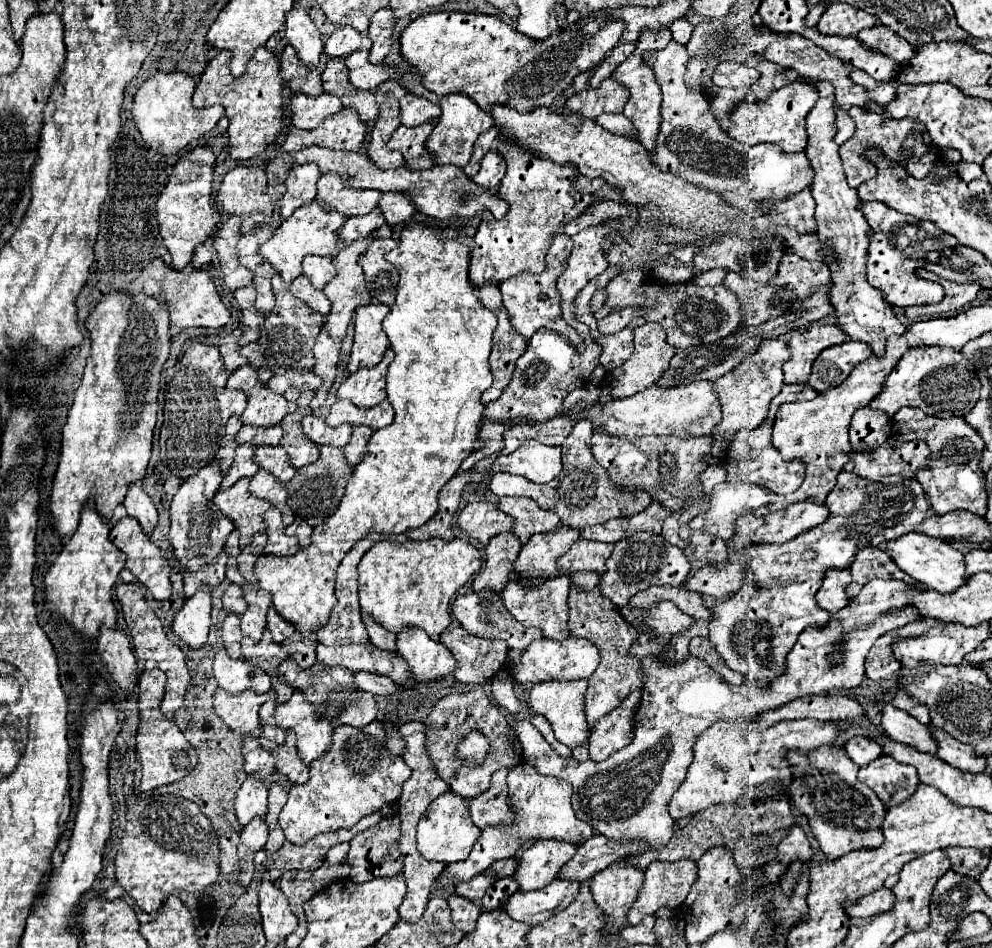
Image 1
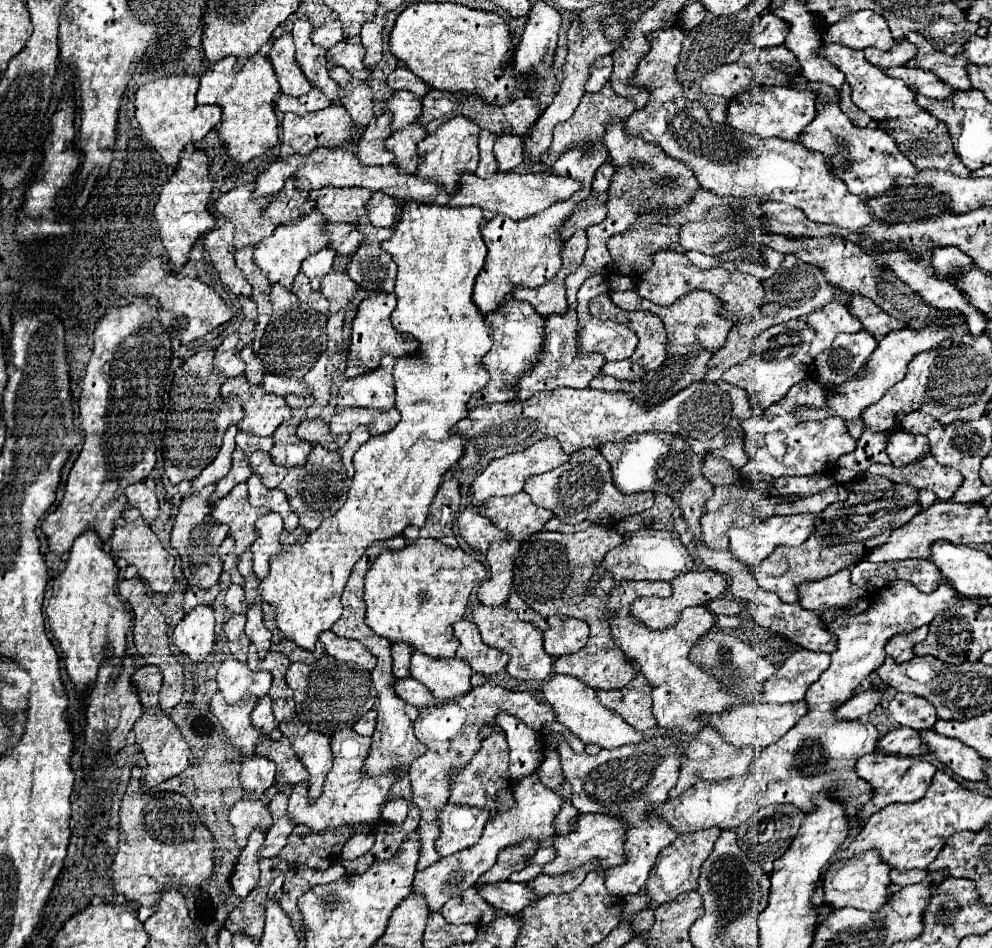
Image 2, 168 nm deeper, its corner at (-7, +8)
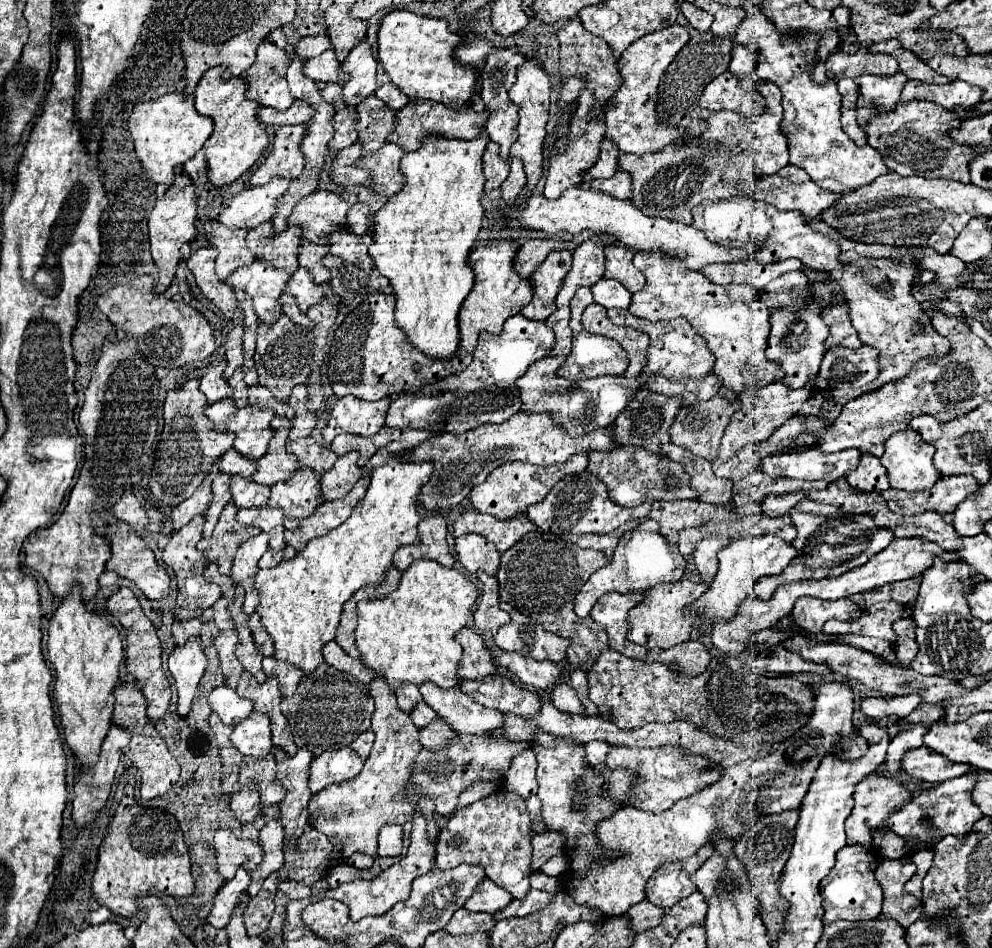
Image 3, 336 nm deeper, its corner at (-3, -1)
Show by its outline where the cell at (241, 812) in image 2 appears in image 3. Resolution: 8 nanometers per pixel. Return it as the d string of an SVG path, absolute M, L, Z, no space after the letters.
M219 828L215 832L215 850L217 850L217 866L225 880L233 878L237 868L245 866L245 870L253 870L263 858L263 848L259 842L249 838L239 838L229 828Z

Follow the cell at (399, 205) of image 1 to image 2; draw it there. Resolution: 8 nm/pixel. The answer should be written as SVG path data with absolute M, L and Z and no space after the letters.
M377 191L371 195L371 201L367 205L367 219L375 227L393 227L397 219L397 209L399 203L395 199Z

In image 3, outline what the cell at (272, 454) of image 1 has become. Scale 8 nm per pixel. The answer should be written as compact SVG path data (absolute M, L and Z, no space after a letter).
M235 474L231 478L231 494L237 508L251 508L251 506L265 506L269 500L271 488L265 484L257 484L251 478L243 478Z

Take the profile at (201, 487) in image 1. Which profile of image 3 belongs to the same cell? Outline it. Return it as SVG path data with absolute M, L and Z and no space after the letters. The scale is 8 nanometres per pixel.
M203 516L193 518L187 526L183 526L181 530L177 530L171 540L167 542L165 550L163 550L163 562L167 566L171 566L175 570L177 582L179 582L179 596L175 602L175 618L177 620L187 620L187 618L197 618L201 616L201 612L205 608L209 608L211 604L215 604L221 596L221 586L219 584L211 584L205 582L205 568L207 568L207 560L205 560L205 552L197 548L197 542L201 540L201 532L203 532Z

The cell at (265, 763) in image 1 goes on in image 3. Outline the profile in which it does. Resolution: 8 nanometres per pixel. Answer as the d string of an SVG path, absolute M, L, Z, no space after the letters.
M247 784L247 786L241 786L237 792L233 792L231 810L239 822L243 822L243 824L253 822L261 810L257 784Z

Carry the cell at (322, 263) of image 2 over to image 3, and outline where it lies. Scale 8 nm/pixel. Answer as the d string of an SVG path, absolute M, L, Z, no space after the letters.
M299 266L297 272L293 274L293 278L289 280L289 292L293 292L293 296L297 298L301 312L307 312L309 306L321 302L321 298L323 298L321 284L313 282L311 272L303 266Z

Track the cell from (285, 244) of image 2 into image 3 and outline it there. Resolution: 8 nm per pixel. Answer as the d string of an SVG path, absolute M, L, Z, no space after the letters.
M255 260L237 268L225 282L229 286L245 290L253 298L259 322L271 324L281 316L279 296L285 292L289 270L275 268L265 260Z

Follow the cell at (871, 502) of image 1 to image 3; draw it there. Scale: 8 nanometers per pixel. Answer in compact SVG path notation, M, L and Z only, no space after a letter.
M791 510L793 524L797 526L797 538L793 540L793 546L797 548L797 558L779 574L779 576L765 576L757 582L755 594L761 600L769 600L773 592L791 582L803 582L803 580L817 580L825 576L837 576L843 574L845 570L851 570L855 566L865 564L873 554L881 552L889 542L893 540L893 530L873 526L869 518L865 516L853 516L853 518L831 518L823 522L823 516L809 516L799 510Z

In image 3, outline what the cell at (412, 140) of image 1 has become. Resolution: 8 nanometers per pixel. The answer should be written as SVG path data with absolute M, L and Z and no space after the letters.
M385 142L385 146L381 146L381 150L377 150L375 154L361 158L359 166L371 170L371 180L377 182L377 186L381 186L381 194L385 196L393 196L397 194L403 184L405 178L399 170L399 162L407 152L393 144L393 142Z

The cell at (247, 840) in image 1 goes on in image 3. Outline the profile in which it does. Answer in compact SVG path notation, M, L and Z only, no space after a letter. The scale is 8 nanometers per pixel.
M239 868L235 878L225 882L221 886L221 890L217 892L215 896L215 902L213 902L213 910L207 918L207 922L215 928L225 928L227 922L231 920L235 908L239 906L241 898L243 898L243 892L247 890L251 878L249 878L249 872L245 868Z

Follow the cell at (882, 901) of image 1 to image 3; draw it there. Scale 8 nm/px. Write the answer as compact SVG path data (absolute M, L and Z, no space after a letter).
M861 844L845 846L837 852L837 864L831 872L821 880L821 896L823 896L823 924L831 924L835 920L871 920L881 912L883 890L875 878L877 866L877 850L867 850Z

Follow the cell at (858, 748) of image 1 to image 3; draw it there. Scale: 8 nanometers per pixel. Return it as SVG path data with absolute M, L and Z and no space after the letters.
M925 746L907 750L905 756L901 758L901 768L917 780L923 782L945 782L953 780L969 770L967 764L955 764L949 762L943 754L935 754L933 750L927 750Z

